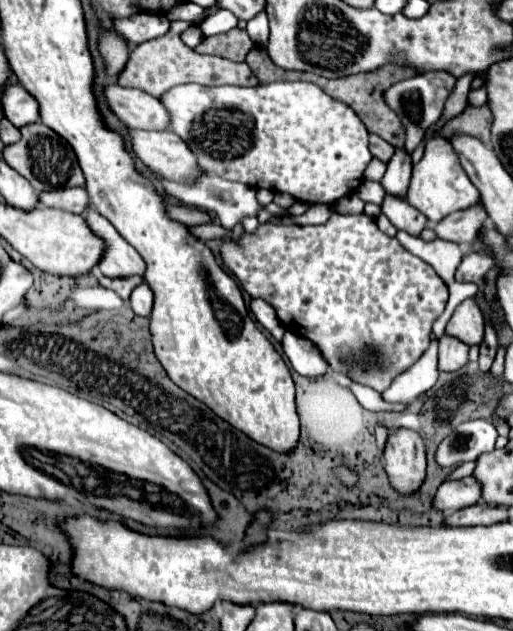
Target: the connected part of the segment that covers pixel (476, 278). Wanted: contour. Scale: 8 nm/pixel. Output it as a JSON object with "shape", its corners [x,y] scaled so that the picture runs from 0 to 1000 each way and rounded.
{"shape":[[[922,399],[914,406],[903,409],[903,415],[895,418],[891,431],[887,431],[887,444],[891,447],[942,447],[945,434],[965,422],[965,412],[953,403],[934,403]]]}

